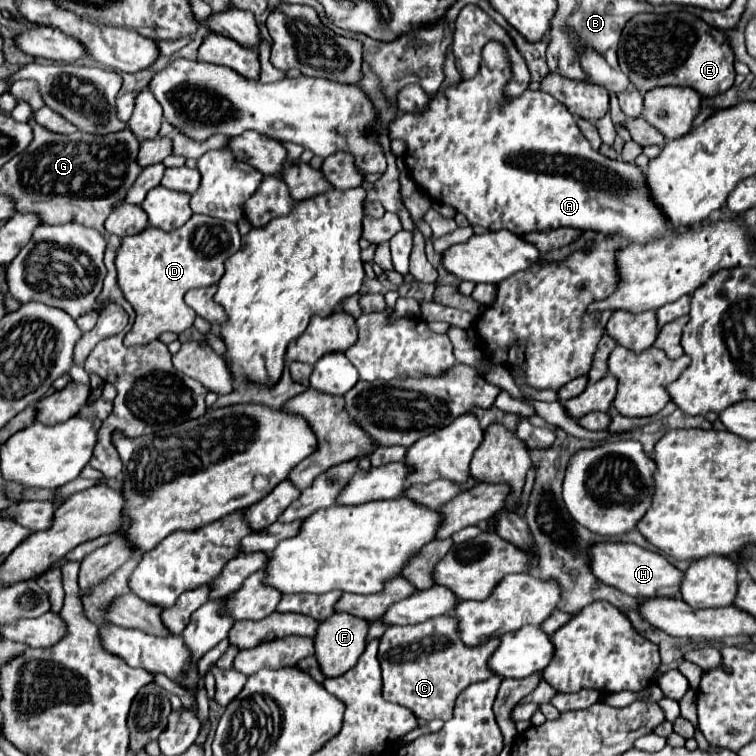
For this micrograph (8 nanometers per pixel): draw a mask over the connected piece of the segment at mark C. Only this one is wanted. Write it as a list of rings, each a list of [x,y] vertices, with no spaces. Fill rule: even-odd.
[[[441,615],[417,625],[387,627],[379,639],[379,663],[383,671],[385,701],[407,707],[423,721],[447,721],[453,715],[455,697],[467,685],[483,681],[493,673],[487,669],[487,657],[497,649],[499,639],[491,639],[479,647],[467,647],[455,635],[455,617]]]

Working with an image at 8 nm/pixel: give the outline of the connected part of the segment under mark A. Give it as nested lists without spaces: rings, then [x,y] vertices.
[[[491,43],[483,49],[483,65],[475,79],[437,91],[421,113],[399,113],[389,123],[389,139],[401,139],[407,145],[405,163],[417,187],[437,203],[463,213],[471,225],[487,231],[507,229],[523,235],[529,231],[575,227],[619,235],[631,243],[643,243],[673,231],[651,201],[641,169],[633,163],[607,159],[591,149],[577,127],[577,119],[555,97],[543,91],[525,91],[521,97],[501,105],[501,89],[509,81],[509,75],[512,73],[503,47]]]

